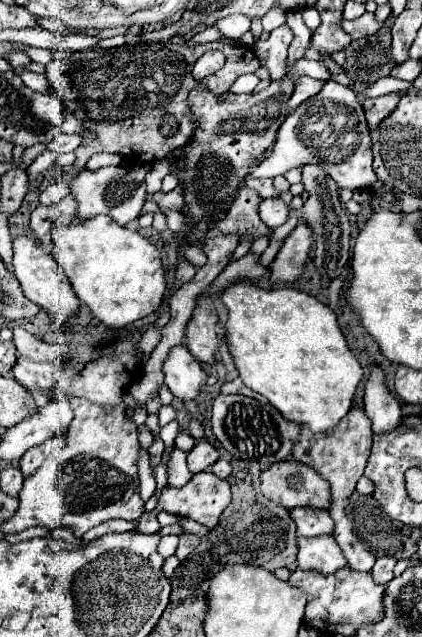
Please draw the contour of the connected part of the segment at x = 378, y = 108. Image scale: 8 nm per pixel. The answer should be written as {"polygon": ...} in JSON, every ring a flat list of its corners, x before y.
{"polygon":[[389,93,389,95,383,95,383,97,365,99,363,107,365,107,369,127,377,127,385,117,389,117,389,111,393,111,397,107,399,97,401,97,401,93]]}

